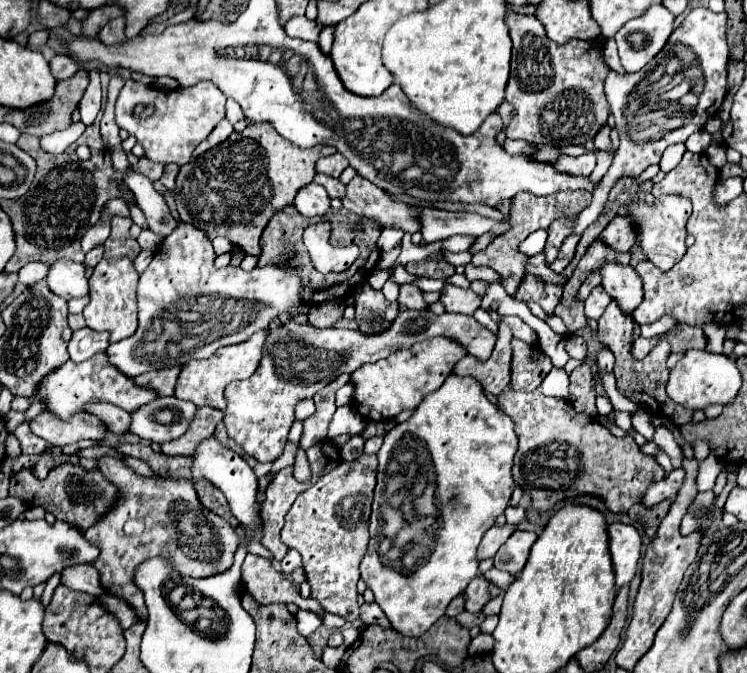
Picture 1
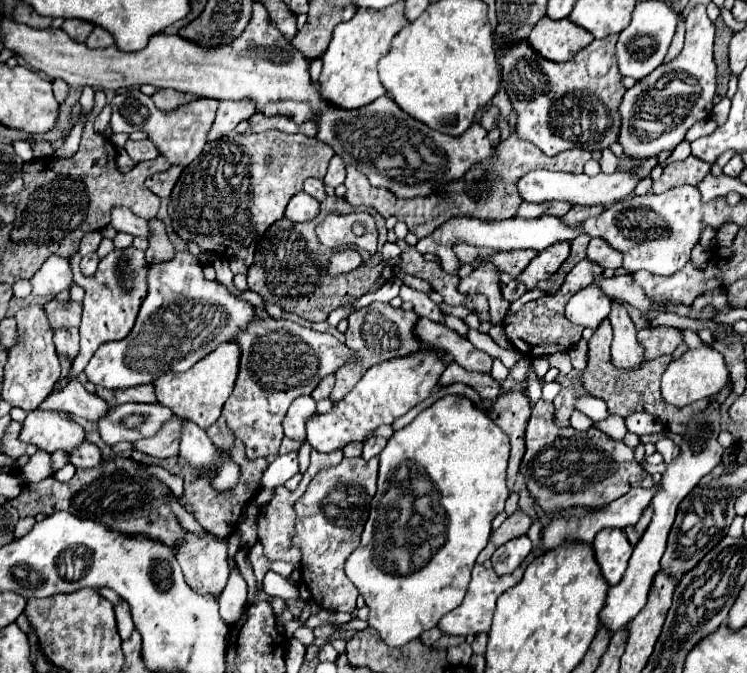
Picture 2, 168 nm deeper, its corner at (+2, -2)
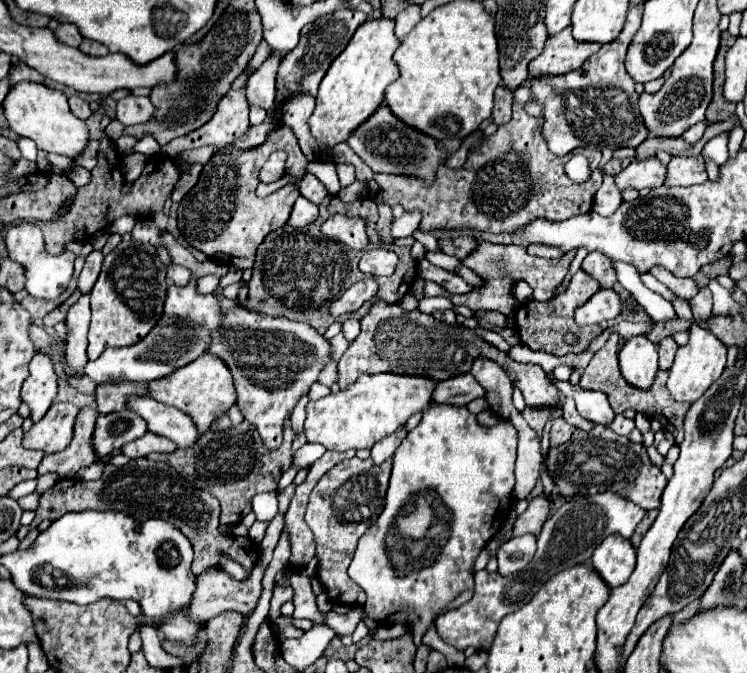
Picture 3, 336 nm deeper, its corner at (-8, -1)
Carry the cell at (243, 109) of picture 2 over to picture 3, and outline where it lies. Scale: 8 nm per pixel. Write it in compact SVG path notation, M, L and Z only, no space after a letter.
M272 54L248 80L248 104L250 106L260 106L264 110L272 108L274 102L274 80L276 80L276 70L282 62L280 54Z

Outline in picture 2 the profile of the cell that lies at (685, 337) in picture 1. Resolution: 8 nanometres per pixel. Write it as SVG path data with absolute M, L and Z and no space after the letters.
M650 327L640 331L638 341L644 347L644 361L650 361L660 355L670 355L684 343L684 333L676 327Z

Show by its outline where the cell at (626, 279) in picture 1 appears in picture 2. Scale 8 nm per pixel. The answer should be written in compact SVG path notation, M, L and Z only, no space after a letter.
M612 301L612 311L608 315L612 329L614 329L614 341L612 341L612 361L622 369L634 369L642 363L642 347L636 341L636 327L626 311L624 305L618 301Z

